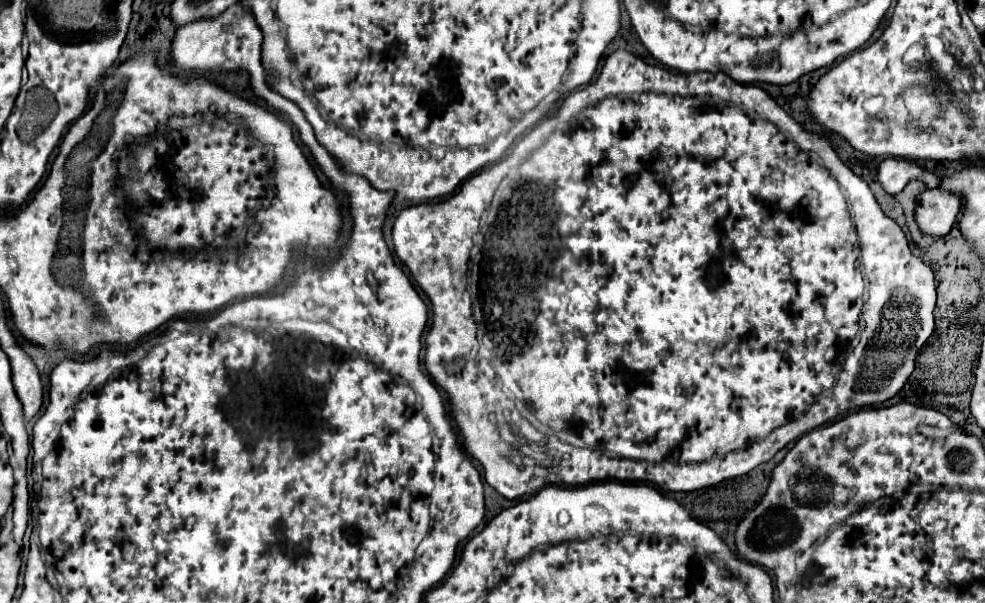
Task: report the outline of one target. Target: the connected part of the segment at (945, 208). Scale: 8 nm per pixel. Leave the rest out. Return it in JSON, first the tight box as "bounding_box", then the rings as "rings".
{"bounding_box":[916,188,960,236],"rings":[[[942,188],[924,190],[916,202],[916,222],[930,236],[946,236],[960,212],[960,196]]]}

